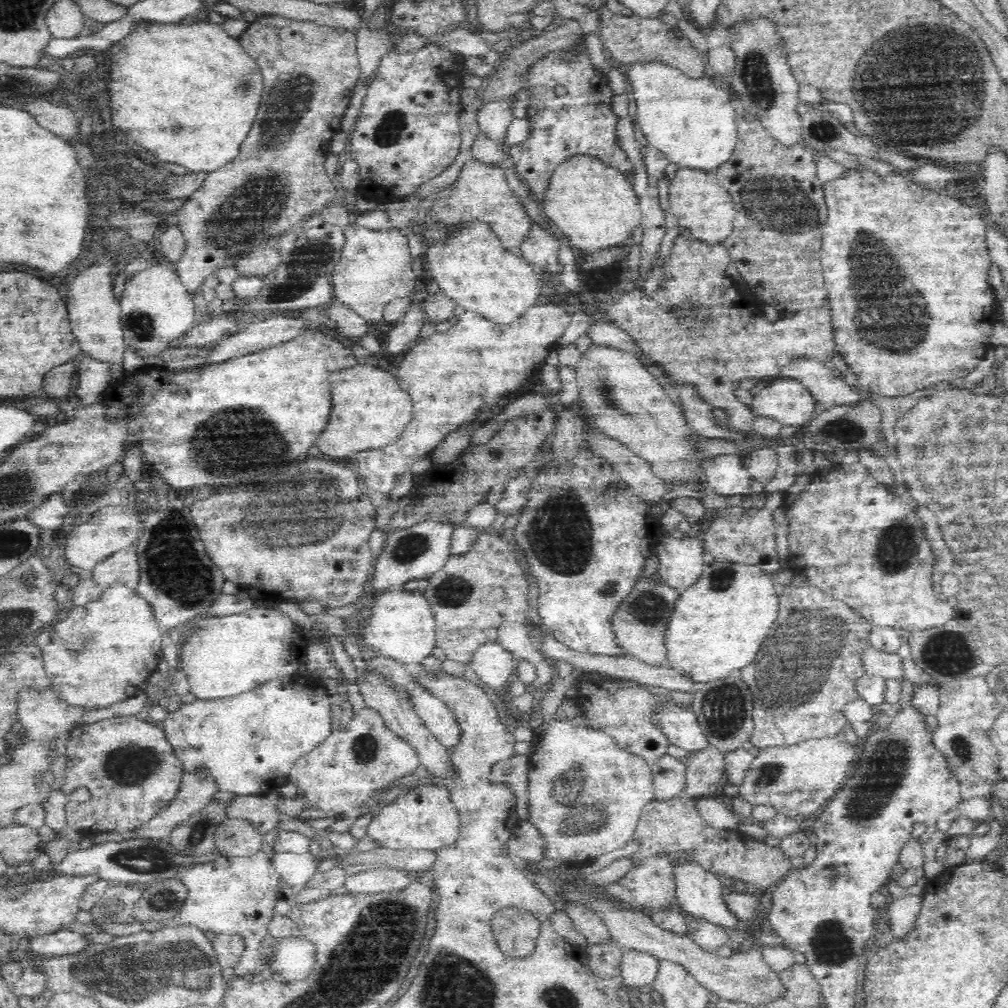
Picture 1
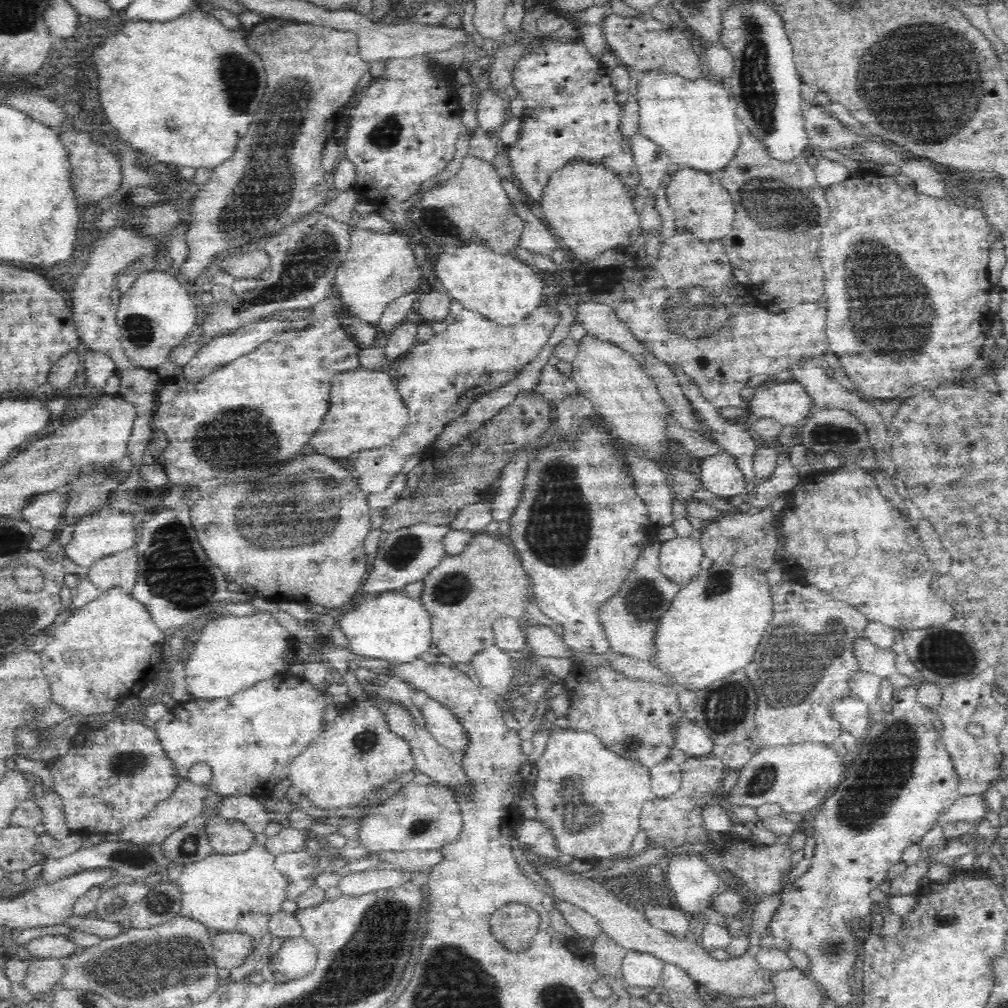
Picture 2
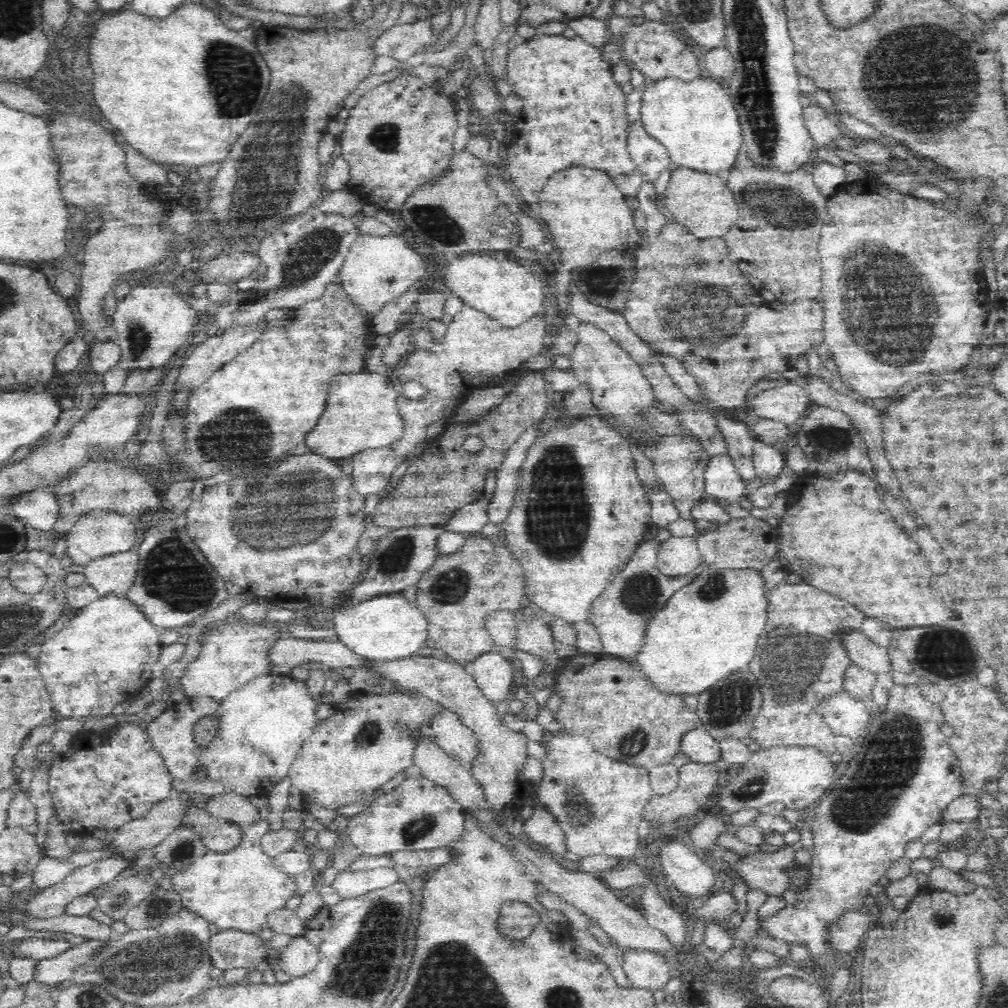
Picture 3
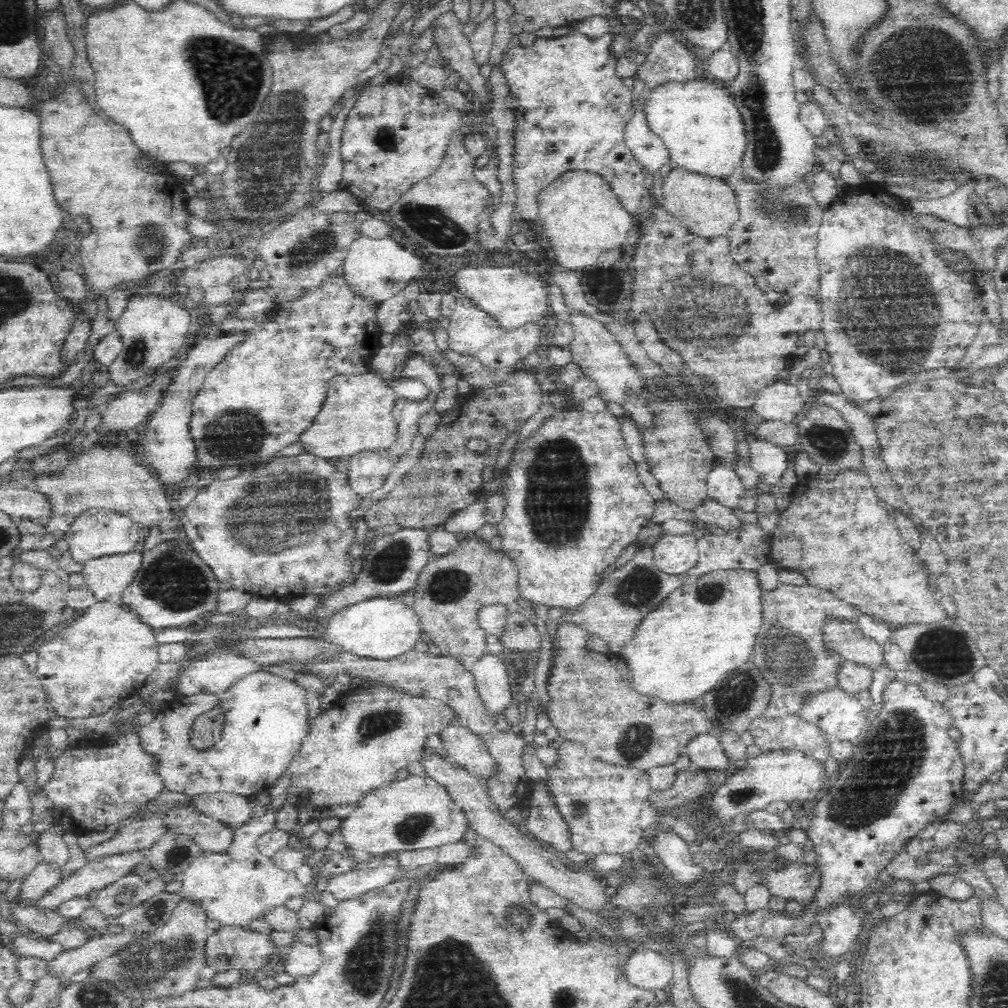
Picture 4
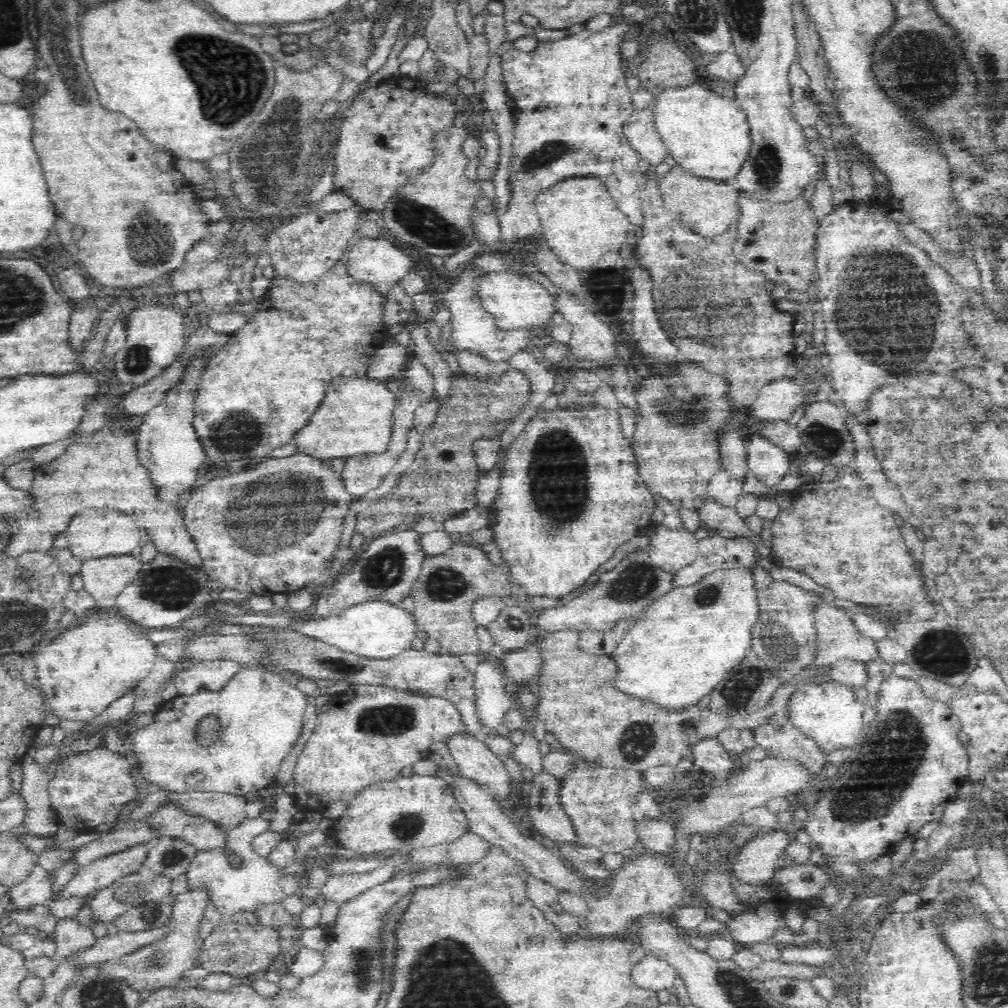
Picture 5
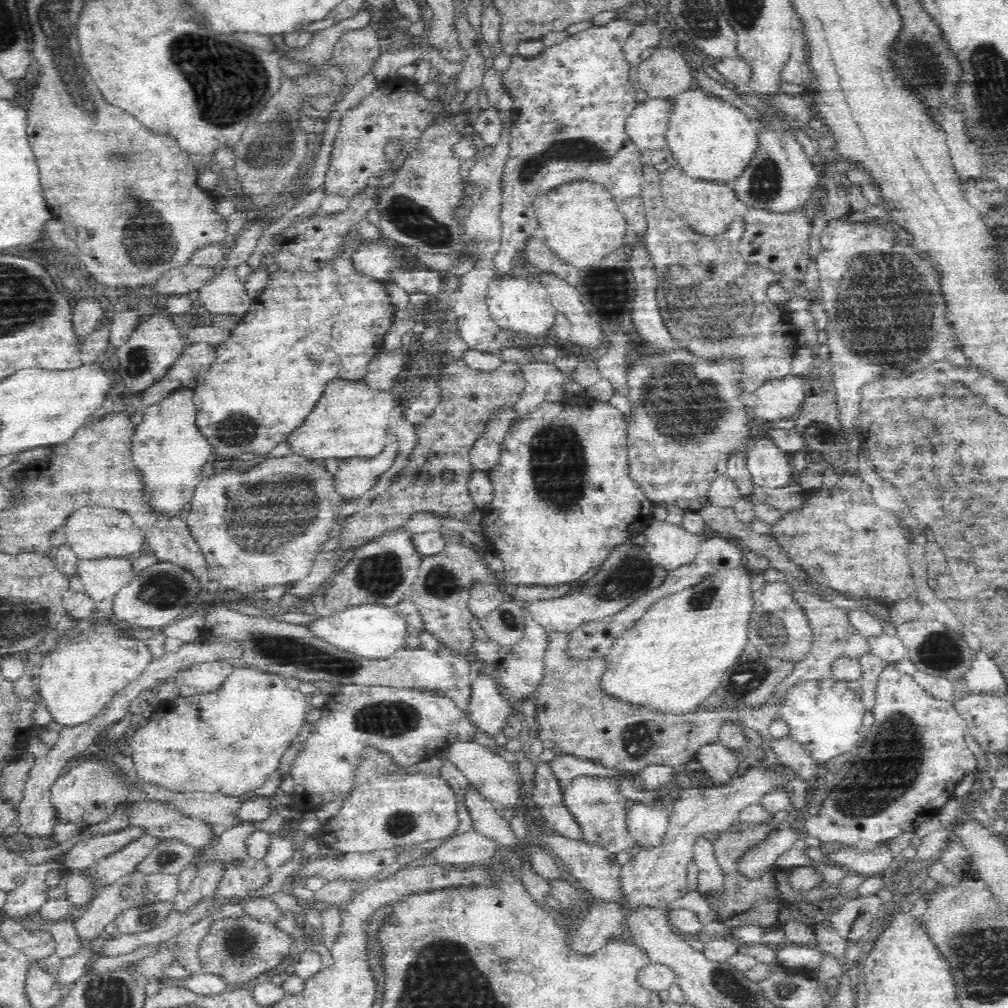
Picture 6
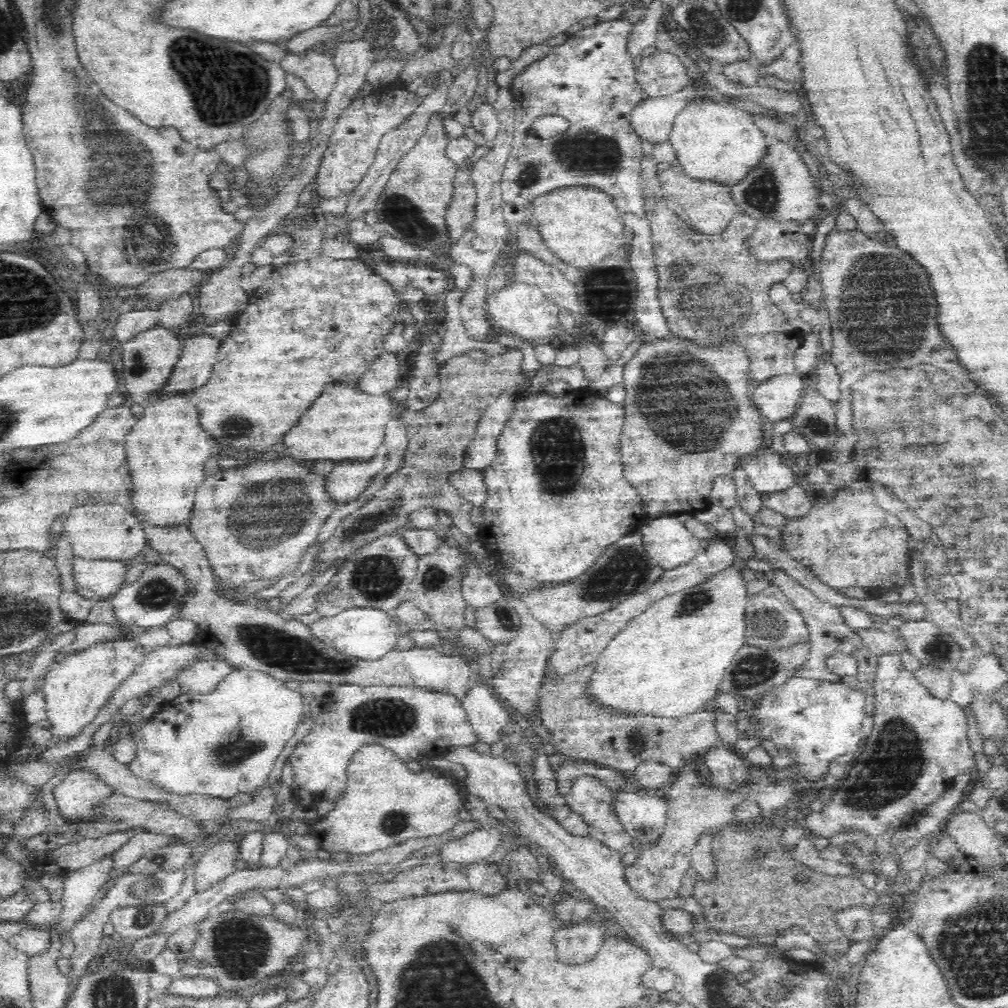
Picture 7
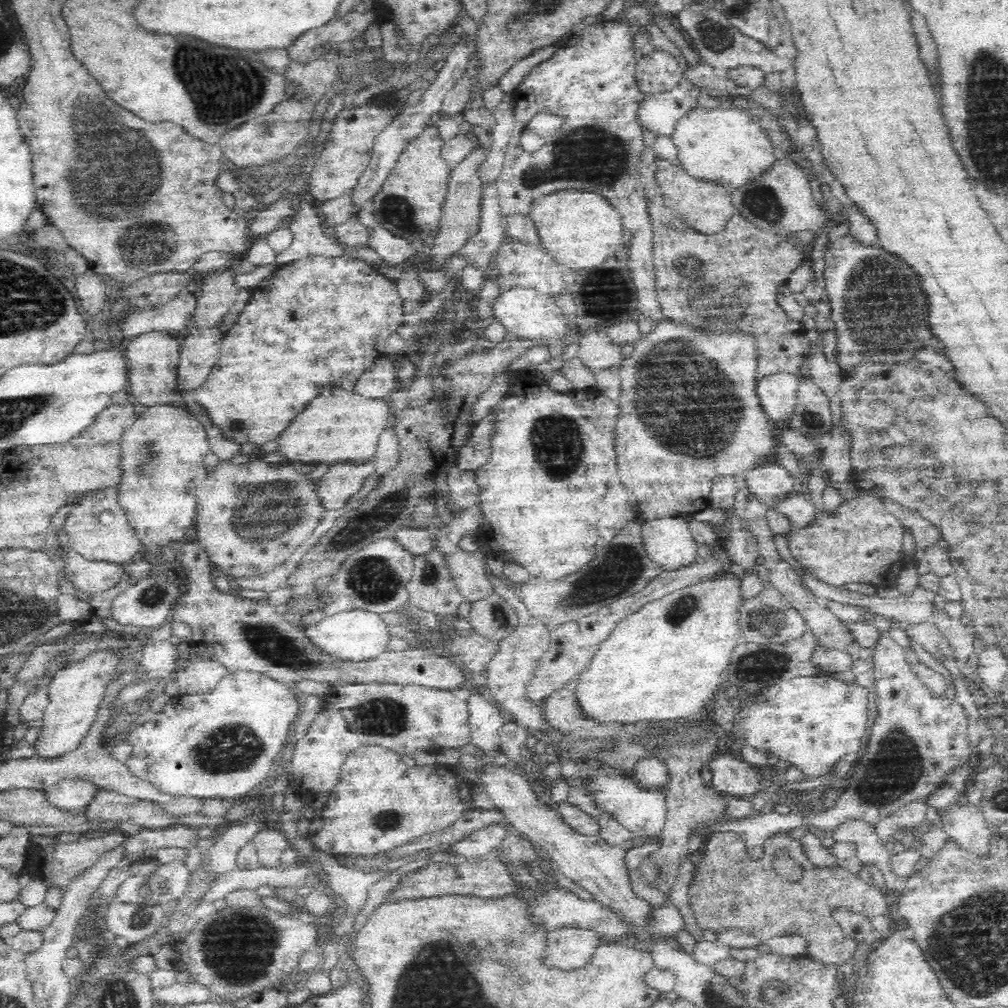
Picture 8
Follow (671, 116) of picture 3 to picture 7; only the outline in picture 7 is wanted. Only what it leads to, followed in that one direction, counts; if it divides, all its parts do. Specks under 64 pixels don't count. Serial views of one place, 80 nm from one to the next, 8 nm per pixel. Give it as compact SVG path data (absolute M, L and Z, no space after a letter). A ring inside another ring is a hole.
M696 98L676 116L669 141L676 149L679 165L693 179L711 180L729 187L740 184L760 162L768 156L768 137L756 126L746 111L738 109L729 103L720 104L710 98Z

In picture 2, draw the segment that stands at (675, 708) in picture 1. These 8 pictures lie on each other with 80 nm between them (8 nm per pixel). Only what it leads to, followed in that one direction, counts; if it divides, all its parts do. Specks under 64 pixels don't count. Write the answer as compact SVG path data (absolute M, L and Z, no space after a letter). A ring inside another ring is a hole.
M684 720L676 728L676 732L677 748L688 757L706 759L719 752L715 743L706 735L706 731L693 720Z

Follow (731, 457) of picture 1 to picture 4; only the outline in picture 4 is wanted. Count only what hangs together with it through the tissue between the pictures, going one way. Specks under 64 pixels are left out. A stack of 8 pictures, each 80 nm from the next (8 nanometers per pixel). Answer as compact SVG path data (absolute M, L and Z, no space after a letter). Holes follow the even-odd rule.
M718 460L707 478L707 493L710 498L730 508L736 508L743 492L738 473Z

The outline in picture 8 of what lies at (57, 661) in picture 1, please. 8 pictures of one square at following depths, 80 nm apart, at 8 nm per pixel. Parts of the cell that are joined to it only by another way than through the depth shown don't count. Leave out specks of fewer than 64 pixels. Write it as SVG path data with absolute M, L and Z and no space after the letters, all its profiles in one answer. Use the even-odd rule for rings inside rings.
M96 652L92 658L82 660L72 668L60 670L49 685L49 704L45 709L38 740L34 744L37 759L60 759L75 752L87 736L103 702L105 692L113 680L120 656L116 652Z

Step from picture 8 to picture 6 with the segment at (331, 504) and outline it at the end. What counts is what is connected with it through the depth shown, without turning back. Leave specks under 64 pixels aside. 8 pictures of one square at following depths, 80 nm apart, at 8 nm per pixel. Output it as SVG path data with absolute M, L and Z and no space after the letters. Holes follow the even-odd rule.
M390 435L379 455L370 458L342 459L338 471L333 474L334 487L338 495L354 501L372 489L377 478L392 466L396 456L396 443Z

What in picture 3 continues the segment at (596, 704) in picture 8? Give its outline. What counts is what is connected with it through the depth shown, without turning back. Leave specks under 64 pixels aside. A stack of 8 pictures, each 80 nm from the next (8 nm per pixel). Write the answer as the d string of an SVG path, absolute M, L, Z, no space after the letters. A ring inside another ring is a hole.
M706 568L695 575L690 584L679 588L659 611L648 621L641 645L633 656L638 674L642 674L652 691L666 696L699 696L712 686L743 669L756 650L757 640L765 629L767 611L765 606L764 579L753 568Z

